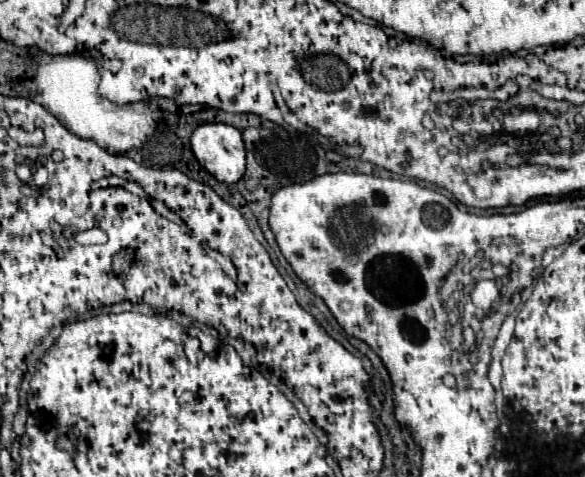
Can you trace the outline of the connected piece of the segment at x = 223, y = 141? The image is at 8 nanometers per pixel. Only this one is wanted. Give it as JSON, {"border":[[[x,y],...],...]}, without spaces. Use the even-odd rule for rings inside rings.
{"border":[[[201,124],[191,136],[199,164],[219,182],[233,184],[245,172],[245,146],[241,132],[229,124]]]}

